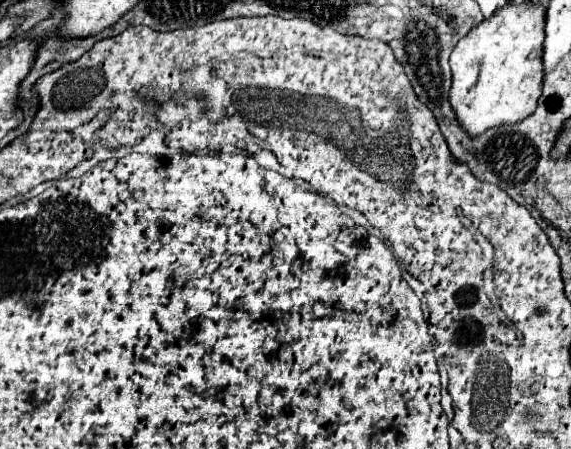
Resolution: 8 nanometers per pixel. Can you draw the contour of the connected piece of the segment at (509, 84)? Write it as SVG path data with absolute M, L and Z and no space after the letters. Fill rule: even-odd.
M509 1L489 19L483 19L465 37L461 37L449 61L453 71L453 87L449 101L455 109L459 123L463 123L463 129L469 135L479 135L503 123L523 121L535 111L537 99L543 89L543 41L545 41L545 5L541 1L539 3L523 1L521 5Z

